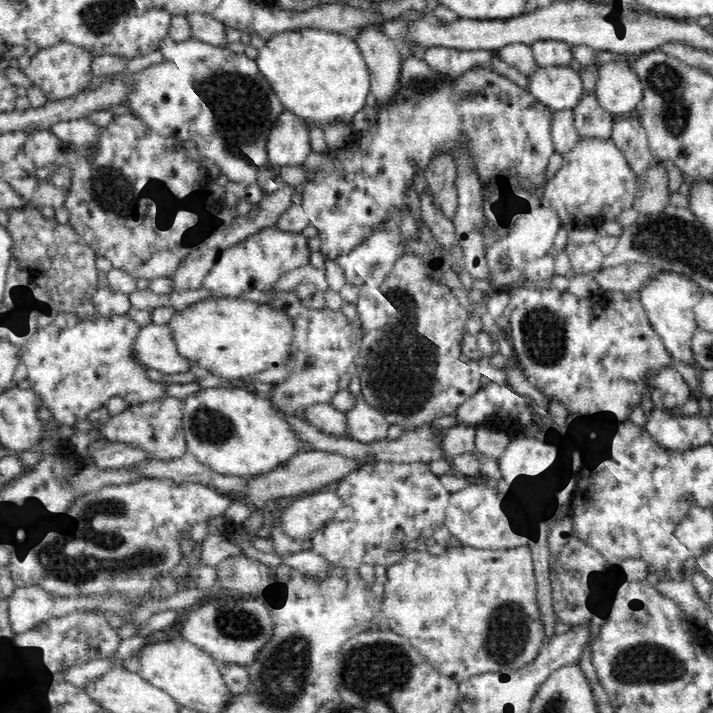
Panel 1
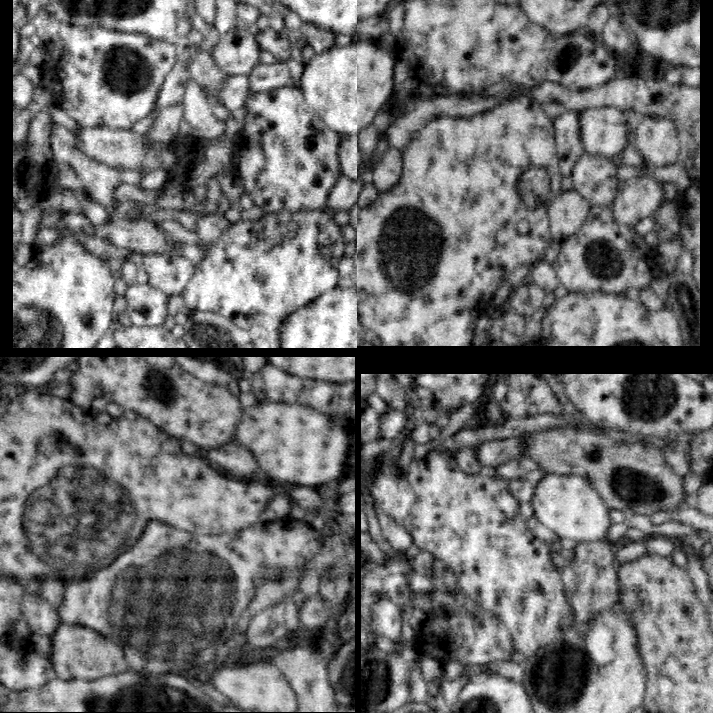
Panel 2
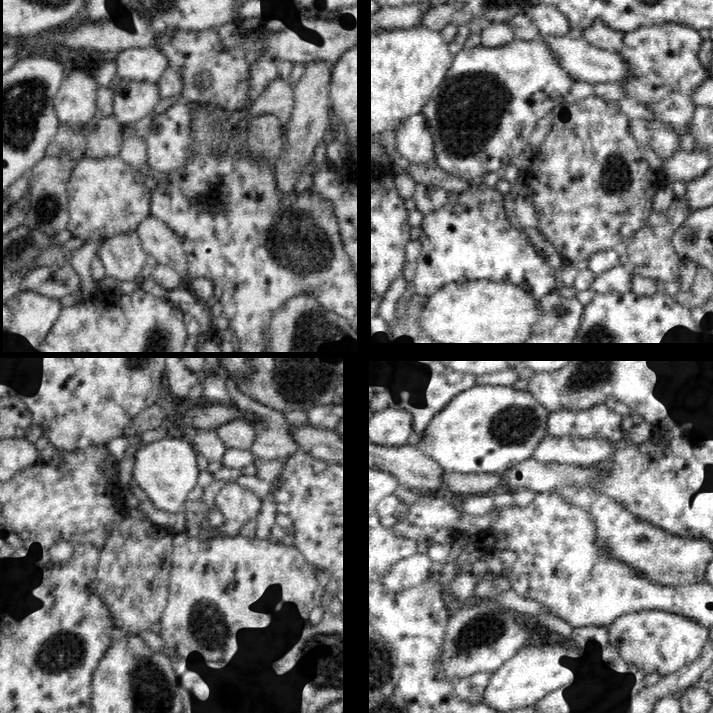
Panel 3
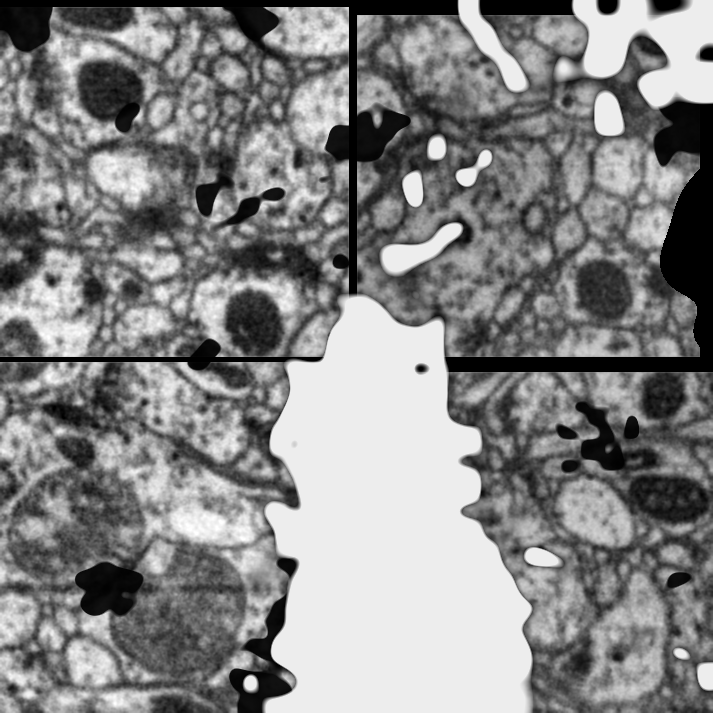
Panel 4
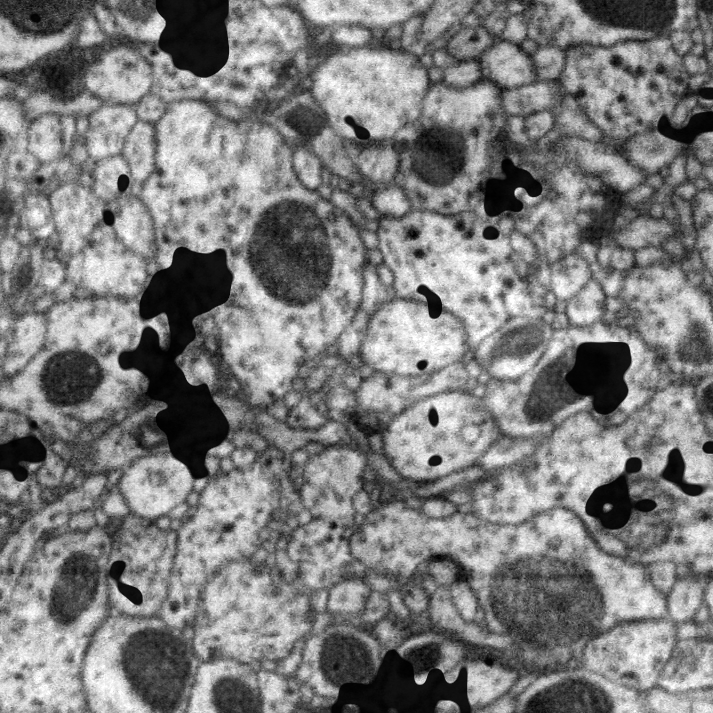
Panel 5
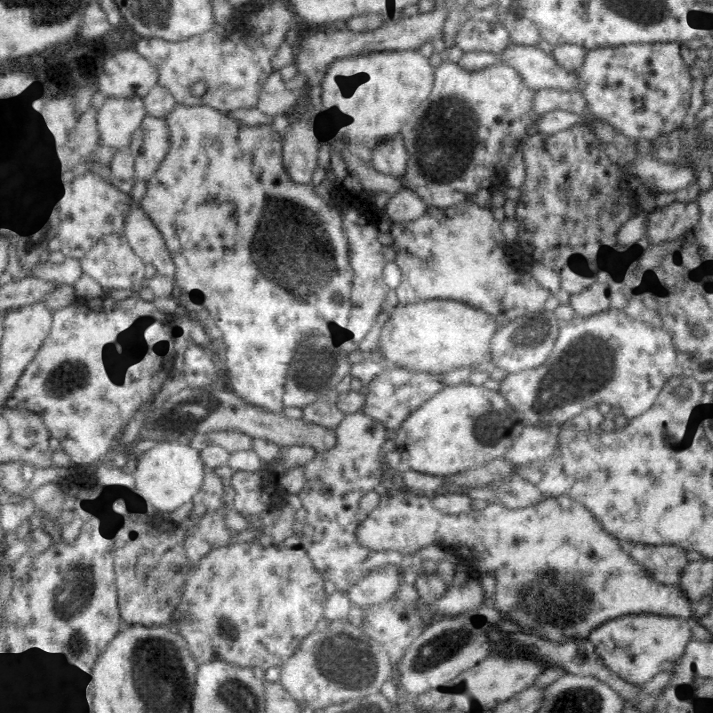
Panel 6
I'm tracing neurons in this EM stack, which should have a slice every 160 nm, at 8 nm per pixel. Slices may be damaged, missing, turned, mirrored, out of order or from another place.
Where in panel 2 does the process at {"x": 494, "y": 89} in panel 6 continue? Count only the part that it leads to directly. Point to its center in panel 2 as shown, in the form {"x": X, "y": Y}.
{"x": 292, "y": 159}

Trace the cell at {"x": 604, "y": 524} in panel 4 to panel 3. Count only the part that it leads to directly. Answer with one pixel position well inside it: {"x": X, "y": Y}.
{"x": 166, "y": 469}

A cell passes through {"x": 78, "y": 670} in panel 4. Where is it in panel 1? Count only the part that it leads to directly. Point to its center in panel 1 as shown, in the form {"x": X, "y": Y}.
{"x": 83, "y": 637}

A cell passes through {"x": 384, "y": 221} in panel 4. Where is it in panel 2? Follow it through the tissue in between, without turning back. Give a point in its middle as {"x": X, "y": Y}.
{"x": 389, "y": 169}

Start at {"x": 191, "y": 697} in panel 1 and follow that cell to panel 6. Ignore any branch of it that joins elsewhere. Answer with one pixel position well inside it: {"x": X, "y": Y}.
{"x": 494, "y": 679}

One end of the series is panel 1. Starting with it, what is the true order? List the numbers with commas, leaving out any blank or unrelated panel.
1, 3, 6, 5, 2, 4

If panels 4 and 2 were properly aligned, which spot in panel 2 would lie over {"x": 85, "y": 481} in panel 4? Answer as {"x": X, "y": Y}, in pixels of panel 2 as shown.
{"x": 86, "y": 475}

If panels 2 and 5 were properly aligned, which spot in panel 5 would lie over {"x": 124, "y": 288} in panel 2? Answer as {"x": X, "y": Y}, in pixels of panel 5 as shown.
{"x": 601, "y": 297}

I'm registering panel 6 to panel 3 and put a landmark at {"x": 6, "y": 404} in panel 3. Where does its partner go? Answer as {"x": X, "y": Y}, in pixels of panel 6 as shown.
{"x": 20, "y": 403}

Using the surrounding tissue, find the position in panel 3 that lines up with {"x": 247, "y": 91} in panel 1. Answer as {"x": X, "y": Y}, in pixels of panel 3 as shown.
{"x": 468, "y": 88}

